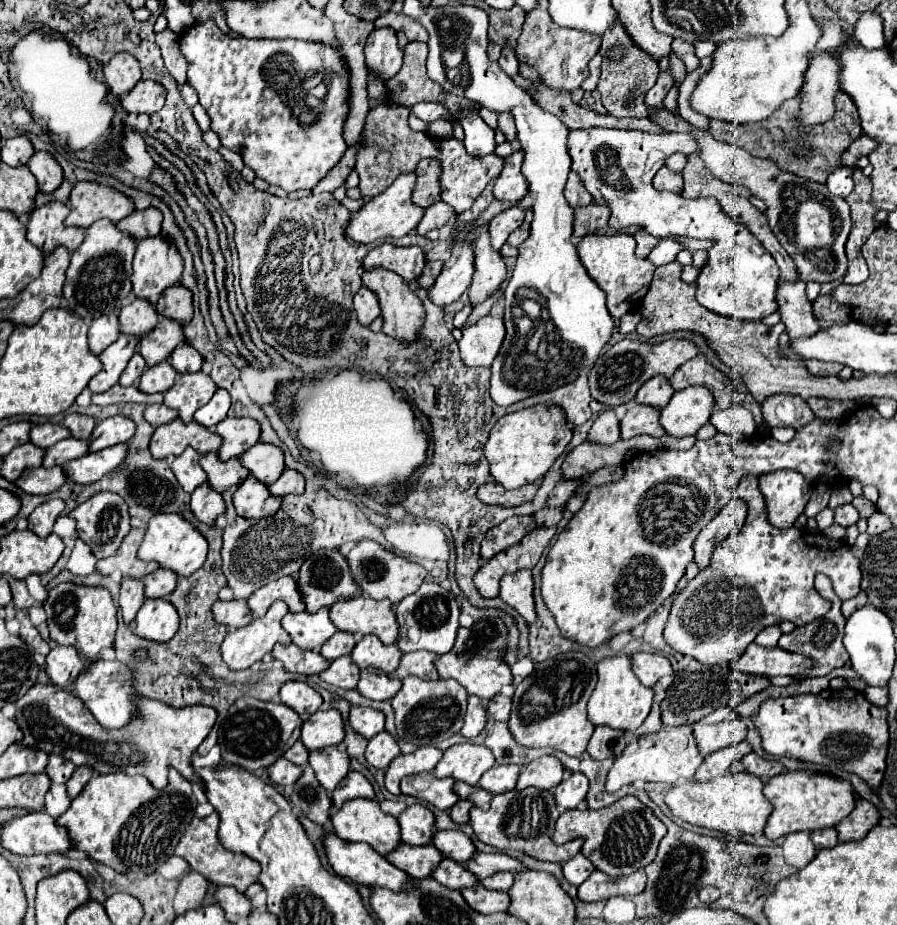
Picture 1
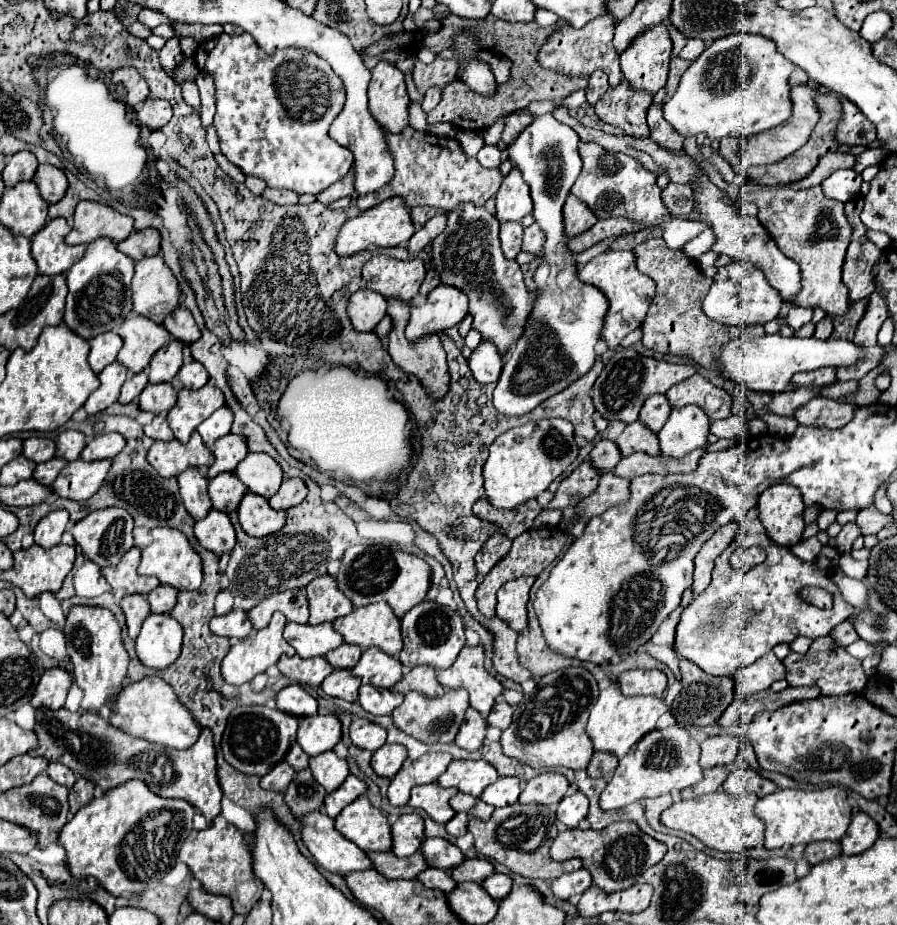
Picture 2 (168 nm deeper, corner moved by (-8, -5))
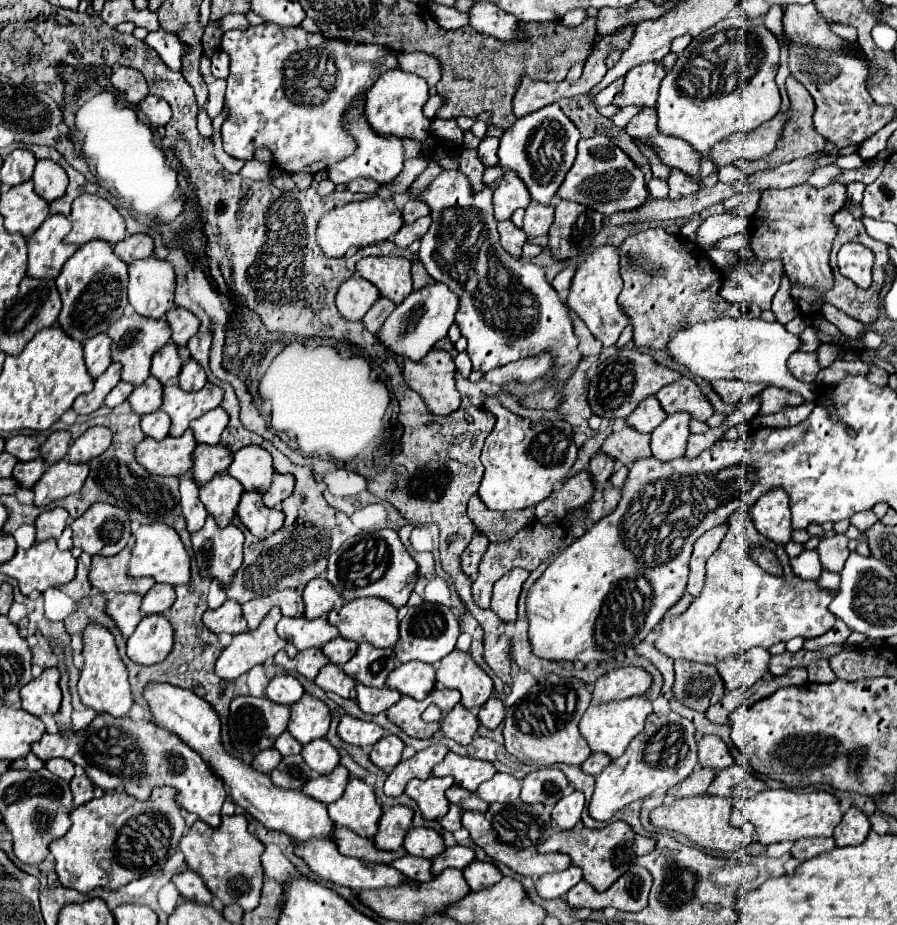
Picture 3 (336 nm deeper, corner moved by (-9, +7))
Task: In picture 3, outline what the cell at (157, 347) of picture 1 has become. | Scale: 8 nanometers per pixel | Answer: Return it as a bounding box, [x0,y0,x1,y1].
[151,342,183,384]

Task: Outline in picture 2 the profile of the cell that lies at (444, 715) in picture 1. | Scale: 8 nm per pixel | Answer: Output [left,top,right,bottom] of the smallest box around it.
[392,688,468,744]

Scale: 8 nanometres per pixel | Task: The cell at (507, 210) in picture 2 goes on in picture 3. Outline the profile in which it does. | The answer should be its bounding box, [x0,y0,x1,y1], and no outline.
[493,170,531,220]

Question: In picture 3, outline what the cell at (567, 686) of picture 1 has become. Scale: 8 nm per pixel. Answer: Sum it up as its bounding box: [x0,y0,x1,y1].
[503,674,593,766]

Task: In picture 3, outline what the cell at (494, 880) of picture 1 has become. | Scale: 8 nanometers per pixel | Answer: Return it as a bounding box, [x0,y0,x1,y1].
[465,862,503,892]

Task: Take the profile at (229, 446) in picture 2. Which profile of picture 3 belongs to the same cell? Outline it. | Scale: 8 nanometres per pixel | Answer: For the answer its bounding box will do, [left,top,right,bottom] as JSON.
[191,442,233,486]

